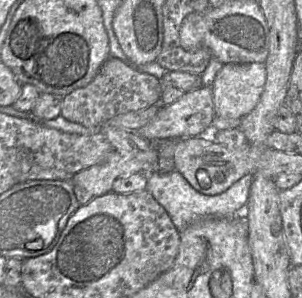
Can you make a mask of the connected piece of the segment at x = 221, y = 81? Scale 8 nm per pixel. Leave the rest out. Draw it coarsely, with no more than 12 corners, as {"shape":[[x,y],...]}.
{"shape":[[265,62],[223,64],[211,85],[216,116],[256,106]]}

